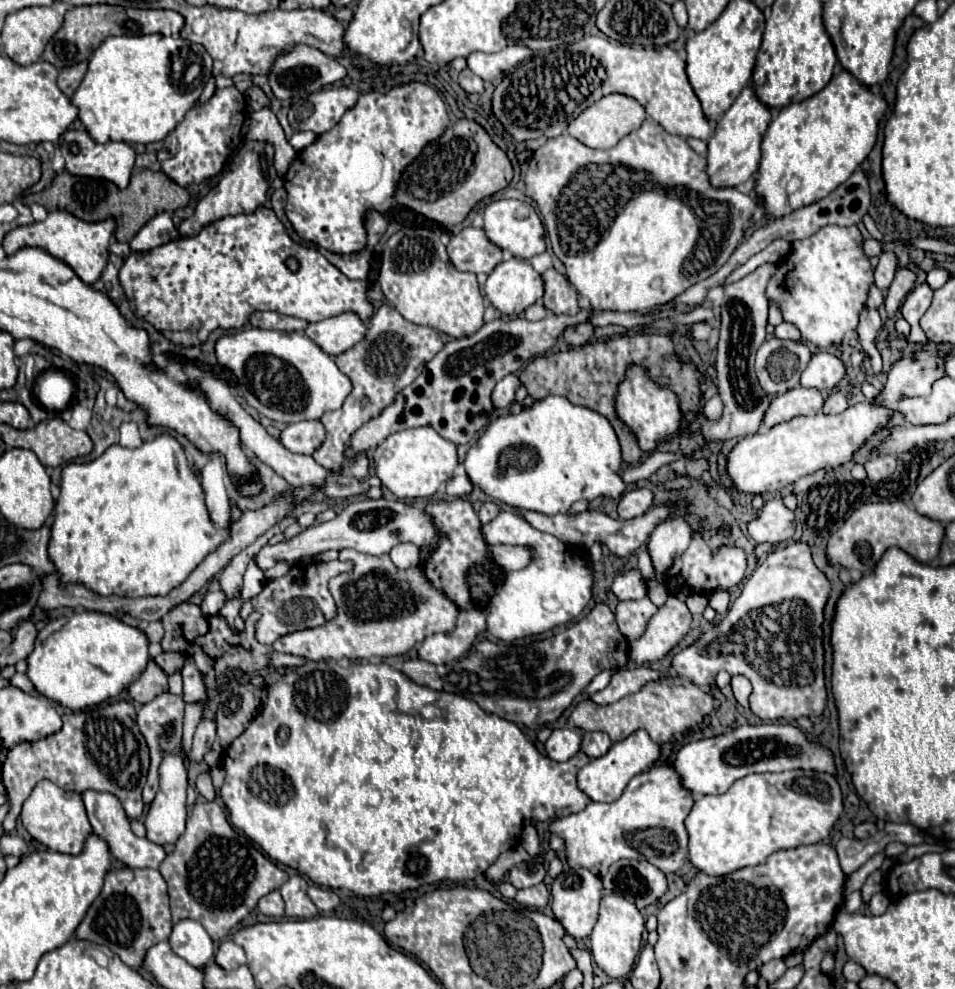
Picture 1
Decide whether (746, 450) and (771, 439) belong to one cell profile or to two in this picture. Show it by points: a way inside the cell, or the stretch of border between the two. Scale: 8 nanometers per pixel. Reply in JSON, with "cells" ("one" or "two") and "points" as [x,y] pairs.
{"cells":"one","points":[[758,443]]}

